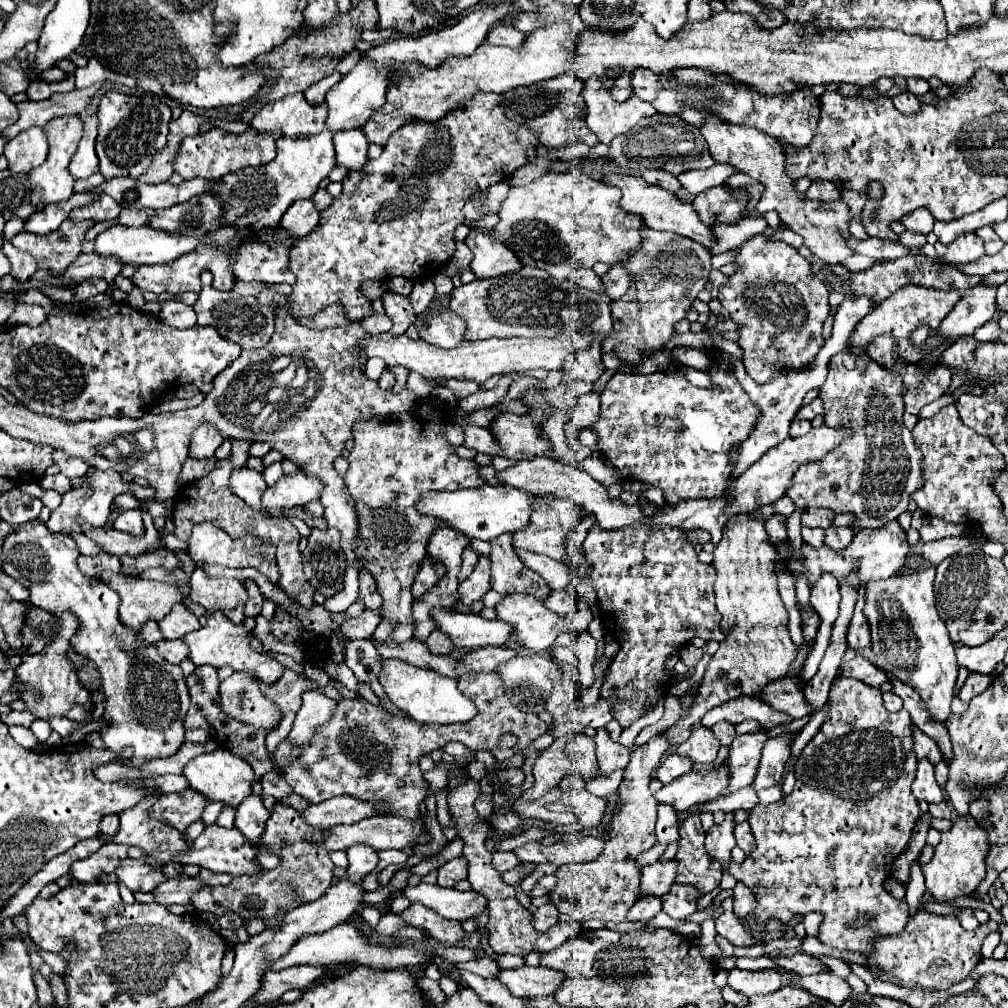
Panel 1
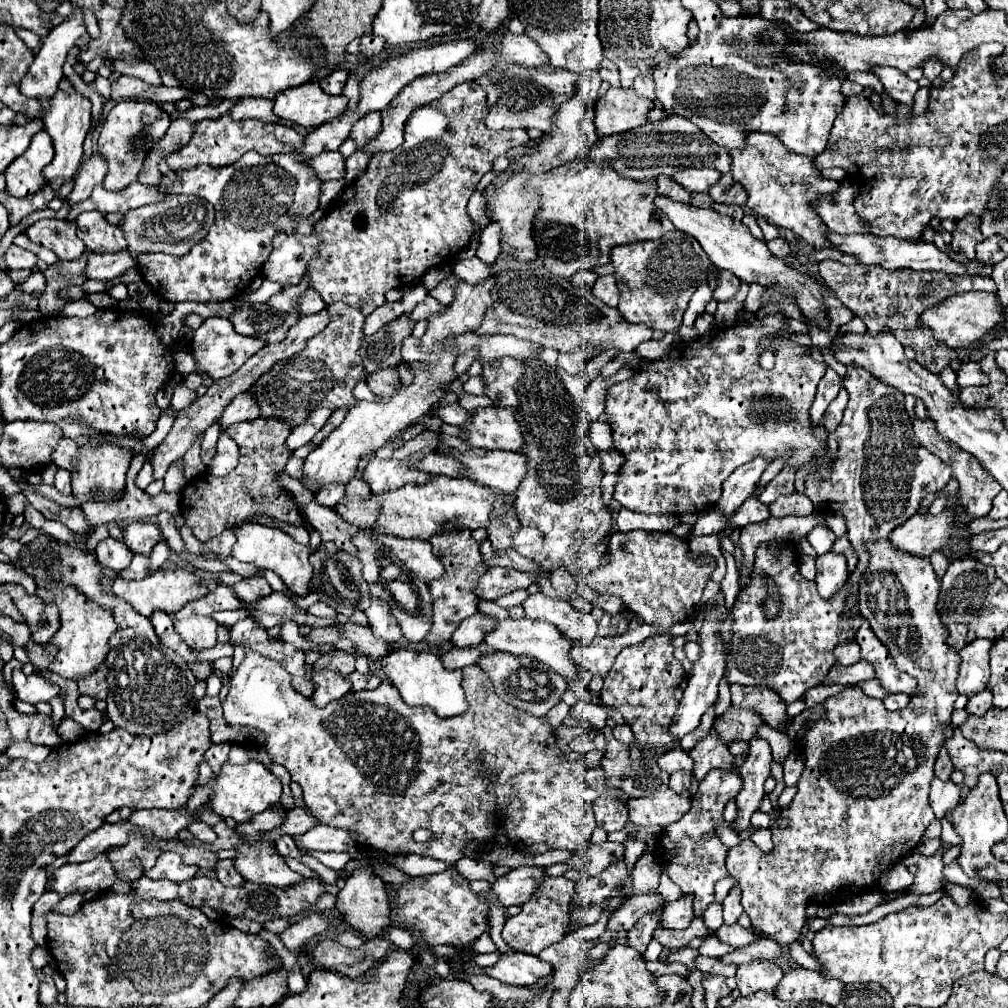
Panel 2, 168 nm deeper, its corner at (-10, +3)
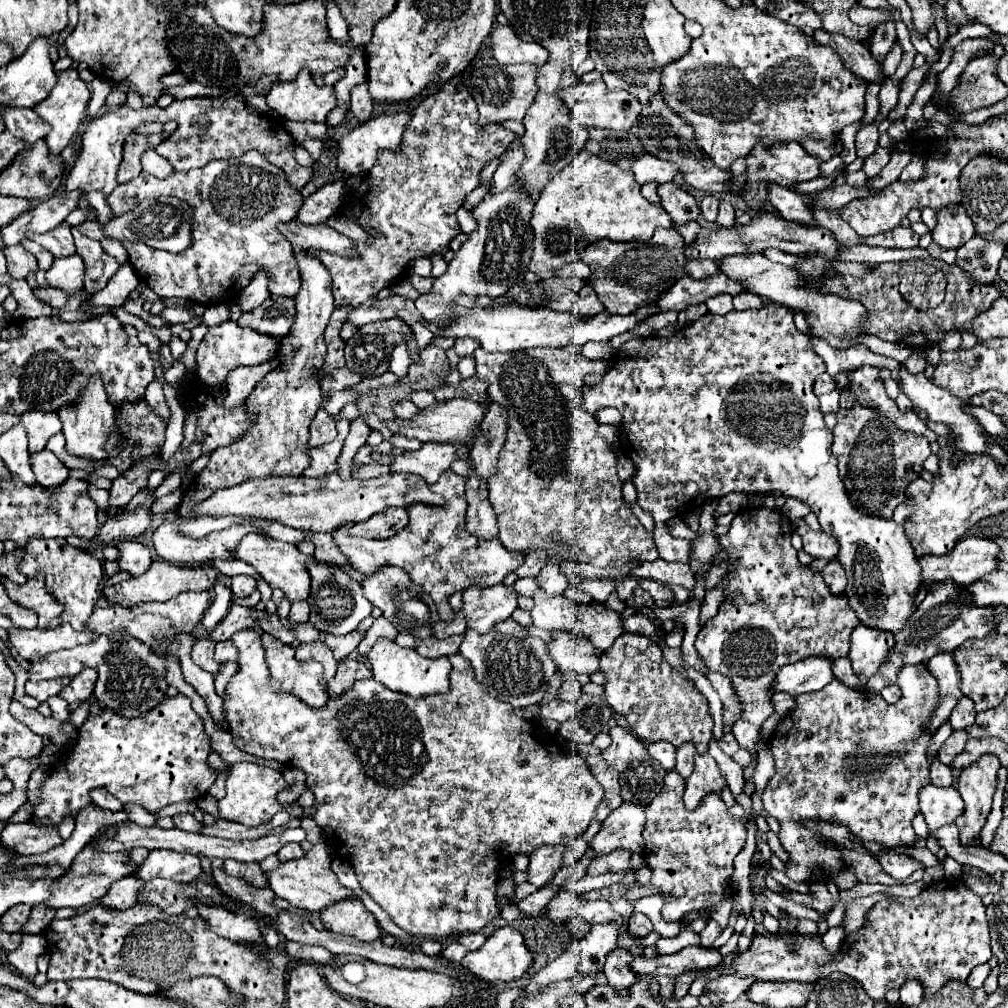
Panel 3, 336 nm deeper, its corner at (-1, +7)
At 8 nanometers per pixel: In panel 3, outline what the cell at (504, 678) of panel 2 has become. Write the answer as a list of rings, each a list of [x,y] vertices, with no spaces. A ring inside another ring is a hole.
[[[513,618],[495,624],[495,628],[487,632],[487,636],[479,636],[477,632],[467,630],[459,652],[471,662],[475,680],[481,682],[491,696],[509,702],[513,708],[539,704],[545,696],[545,690],[549,688],[549,678],[557,670],[547,656],[545,642],[541,638],[529,636],[527,630],[523,630],[523,626],[519,626]]]

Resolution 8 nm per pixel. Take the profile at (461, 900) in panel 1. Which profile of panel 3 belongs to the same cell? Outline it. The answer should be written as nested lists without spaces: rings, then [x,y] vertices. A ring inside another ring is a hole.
[[[541,846],[531,854],[531,862],[527,868],[527,882],[535,888],[543,888],[557,870],[561,868],[561,860],[565,854],[565,846]]]

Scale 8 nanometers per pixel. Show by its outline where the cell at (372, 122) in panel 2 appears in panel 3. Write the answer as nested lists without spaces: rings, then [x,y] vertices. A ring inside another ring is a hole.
[[[367,84],[355,86],[351,90],[351,100],[349,100],[349,110],[353,114],[353,118],[357,118],[361,124],[367,122],[373,114],[373,100],[367,92]]]

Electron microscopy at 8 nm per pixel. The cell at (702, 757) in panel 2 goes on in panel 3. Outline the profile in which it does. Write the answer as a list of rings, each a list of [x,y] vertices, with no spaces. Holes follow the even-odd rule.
[[[695,754],[695,770],[687,778],[685,788],[685,808],[695,810],[707,792],[719,792],[725,786],[717,762],[709,754]]]

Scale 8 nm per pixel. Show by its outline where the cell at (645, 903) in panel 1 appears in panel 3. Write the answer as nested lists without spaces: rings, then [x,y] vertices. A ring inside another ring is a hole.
[[[615,948],[613,952],[609,952],[603,974],[607,976],[607,982],[621,994],[627,996],[627,988],[631,984],[635,984],[637,976],[631,970],[631,962],[633,962],[633,954],[627,948]]]

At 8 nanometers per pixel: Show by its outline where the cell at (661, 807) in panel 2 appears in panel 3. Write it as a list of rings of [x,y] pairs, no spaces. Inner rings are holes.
[[[623,802],[601,824],[601,830],[591,840],[595,856],[607,854],[617,848],[643,852],[645,840],[641,836],[645,824],[645,806]]]

